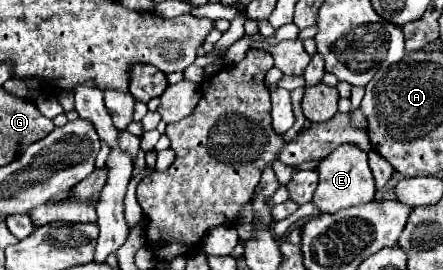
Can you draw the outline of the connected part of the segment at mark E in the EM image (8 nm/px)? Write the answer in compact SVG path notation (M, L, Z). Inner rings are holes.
M352 145L338 147L336 151L332 151L332 155L328 155L328 159L324 159L318 165L316 171L320 175L320 181L318 181L318 187L314 191L312 203L322 213L336 213L336 211L340 211L344 207L364 205L364 203L374 199L374 191L376 189L374 189L372 171L368 167L368 157L358 147L352 147Z

